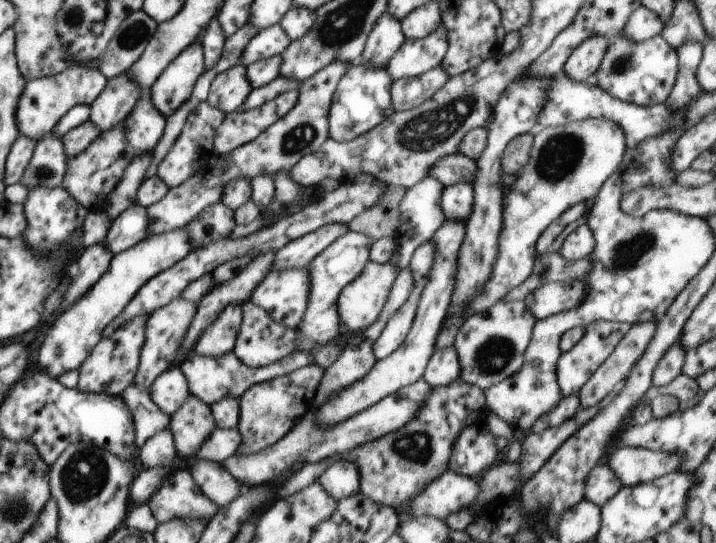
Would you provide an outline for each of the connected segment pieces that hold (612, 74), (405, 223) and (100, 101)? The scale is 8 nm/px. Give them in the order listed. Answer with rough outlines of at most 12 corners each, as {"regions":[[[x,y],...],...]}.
{"regions":[[[623,30],[593,81],[618,100],[664,105],[677,52],[661,34]],[[428,176],[407,189],[399,206],[391,265],[411,256],[445,221],[445,186]],[[124,73],[109,78],[89,119],[102,133],[127,118],[143,93]]]}

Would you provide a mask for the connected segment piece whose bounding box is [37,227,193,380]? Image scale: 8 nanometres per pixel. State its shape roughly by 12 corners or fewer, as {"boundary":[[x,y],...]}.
{"boundary":[[186,227],[148,235],[44,332],[53,379],[88,358],[108,323],[193,248]]}

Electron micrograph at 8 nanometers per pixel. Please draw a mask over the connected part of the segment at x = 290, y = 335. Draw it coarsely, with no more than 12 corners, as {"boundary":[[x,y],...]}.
{"boundary":[[250,299],[232,352],[253,369],[297,348],[290,328]]}

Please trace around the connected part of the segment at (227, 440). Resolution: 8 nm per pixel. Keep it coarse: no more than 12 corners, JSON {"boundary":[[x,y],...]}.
{"boundary":[[217,426],[196,458],[221,463],[236,454],[238,429]]}

